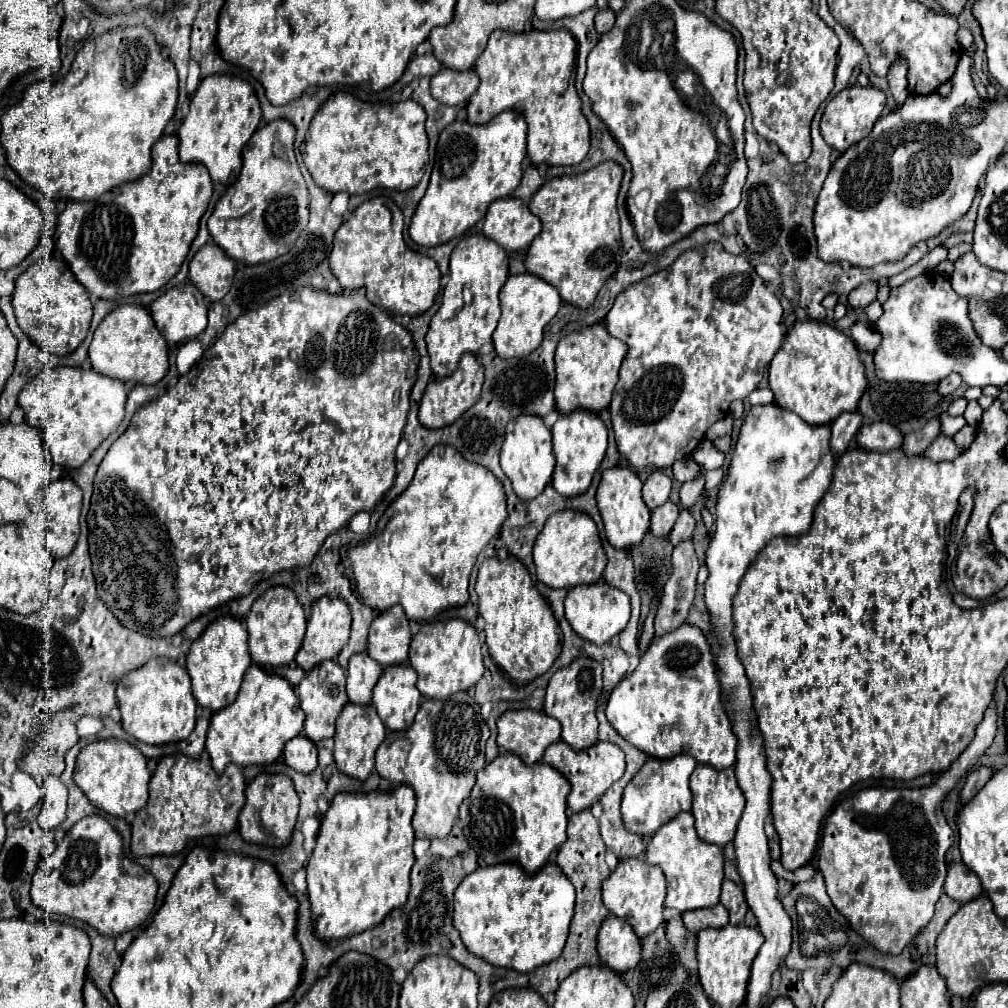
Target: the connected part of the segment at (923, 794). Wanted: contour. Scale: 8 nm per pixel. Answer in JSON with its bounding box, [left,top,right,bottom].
[818,704,996,954]

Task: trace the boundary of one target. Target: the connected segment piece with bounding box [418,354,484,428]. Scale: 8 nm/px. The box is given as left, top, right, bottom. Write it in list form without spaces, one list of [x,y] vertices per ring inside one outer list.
[[[464,354],[458,368],[456,368],[456,372],[452,376],[448,376],[448,378],[432,378],[432,382],[426,386],[426,390],[422,394],[418,420],[426,428],[442,428],[442,426],[452,424],[458,416],[462,416],[480,398],[482,382],[484,382],[482,364],[478,362],[478,358],[474,354]]]

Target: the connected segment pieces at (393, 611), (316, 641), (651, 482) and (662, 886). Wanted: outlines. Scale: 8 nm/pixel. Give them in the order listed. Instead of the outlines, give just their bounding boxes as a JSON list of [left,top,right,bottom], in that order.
[[366,606,412,666],[296,594,352,672],[642,470,672,512],[602,858,666,938]]

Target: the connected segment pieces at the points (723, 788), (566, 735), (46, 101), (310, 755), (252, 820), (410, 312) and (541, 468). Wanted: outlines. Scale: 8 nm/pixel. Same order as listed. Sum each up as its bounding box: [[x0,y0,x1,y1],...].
[[690,764,744,848],[544,658,602,750],[2,26,178,200],[284,736,316,774],[238,774,298,848],[330,198,440,316],[500,414,554,502]]

